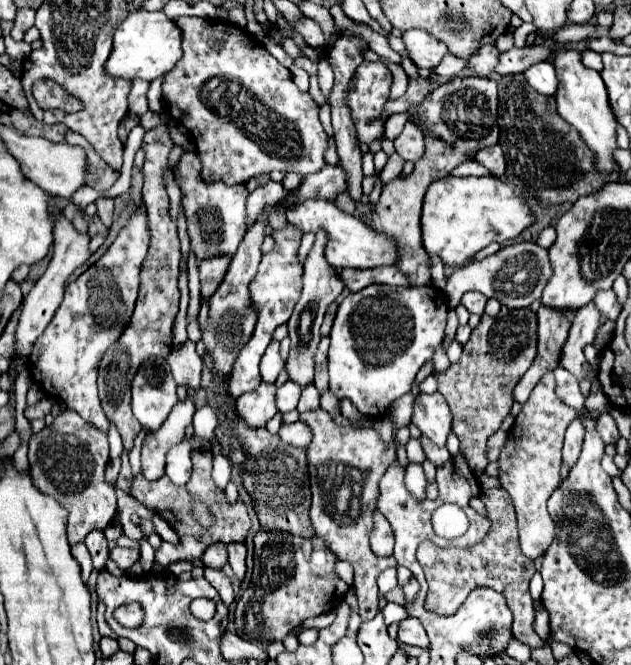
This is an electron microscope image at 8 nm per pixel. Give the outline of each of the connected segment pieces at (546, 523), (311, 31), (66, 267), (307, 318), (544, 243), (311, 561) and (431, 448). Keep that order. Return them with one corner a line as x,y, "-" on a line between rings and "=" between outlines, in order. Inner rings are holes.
547,372
539,384
533,388
529,400
523,404
515,424
509,432
509,442
505,444
499,456
499,480
501,486
509,492
519,528
519,546
527,558
539,558
545,554
547,546
553,542
557,530
555,522
547,512
547,498
561,482
561,448
563,436
569,422
577,416
571,406
563,406
555,394
555,376
=
307,18
307,20
299,22
299,24
291,24
291,28
297,30
297,32
305,38
305,42
307,42
309,46
313,48
324,47
324,34
317,22
313,22
313,20
=
51,212
53,216
53,258
45,270
45,274
35,282
33,290
25,296
23,300
23,310
19,316
19,326
17,326
17,334
15,334
15,356
23,356
27,358
31,354
31,348
35,344
35,340
43,334
43,330
47,328
47,324
51,322
55,310
59,308
59,304
63,302
63,292
65,292
65,282
69,278
69,274
81,266
91,254
87,250
89,246
89,236
79,234
73,224
61,214
61,212
=
317,234
315,244
307,256
305,262
305,274
303,274
303,294
289,318
289,338
291,338
291,350
289,350
289,358
285,364
287,376
289,380
293,380
295,384
299,384
301,388
307,388
309,384
313,384
313,374
315,374
315,352
317,352
317,344
321,340
319,334
319,326
323,322
323,314
327,310
327,306
343,292
343,282
335,276
333,268
327,264
327,260
323,258
323,248
325,248
325,234
=
549,226
547,228
545,228
540,233
540,235
538,236
538,238
536,240
536,243
539,246
548,249
553,244
553,242
555,241
555,239
556,239
556,231
555,231
555,228
=
259,530
253,542
253,576
235,608
235,626
239,628
237,632
241,638
253,642
283,640
303,620
331,612
343,602
347,584
335,572
339,560
327,550
327,544
321,538
299,538
281,530
-
287,608
297,608
297,612
287,612
-
269,628
273,628
273,632
=
423,436
419,438
419,442
421,442
423,450
425,450
427,460
431,460
435,466
441,466
441,462
443,462
445,458
449,458
449,452
447,452
445,446
435,446
435,444
431,444
429,438
423,438

